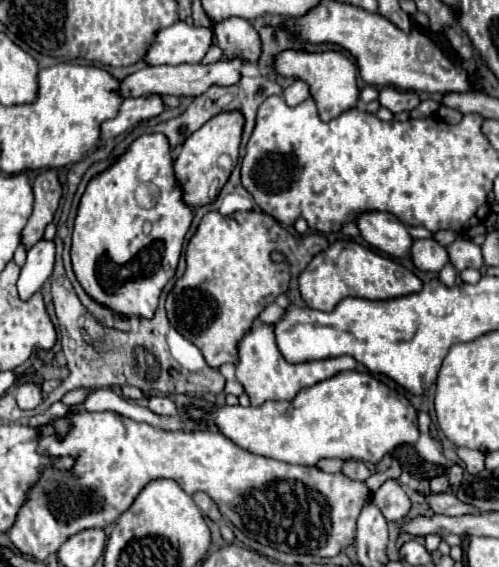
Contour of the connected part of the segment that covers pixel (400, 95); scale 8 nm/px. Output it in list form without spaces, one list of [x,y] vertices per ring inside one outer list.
[[[384,87],[380,91],[378,101],[382,107],[390,109],[392,113],[400,113],[400,111],[412,111],[420,103],[420,97],[414,91],[400,91],[394,87]]]

